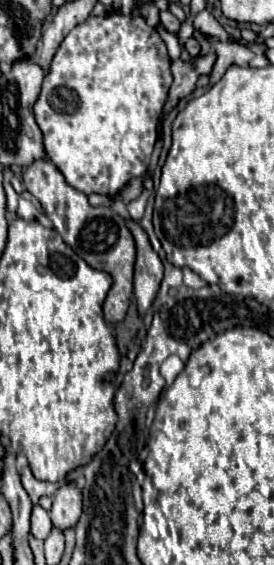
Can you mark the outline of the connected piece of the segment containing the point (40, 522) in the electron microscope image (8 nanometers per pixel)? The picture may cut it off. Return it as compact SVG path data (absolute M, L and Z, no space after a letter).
M33 505L33 513L31 513L31 535L37 537L37 539L47 539L47 535L51 533L53 525L51 525L51 519L49 519L49 513L39 507L39 505Z

